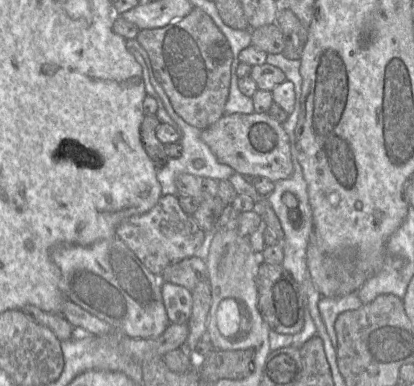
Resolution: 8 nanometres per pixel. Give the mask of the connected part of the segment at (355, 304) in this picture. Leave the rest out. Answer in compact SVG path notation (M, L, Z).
M357 293L341 297L321 297L318 308L333 347L337 351L338 339L335 330L337 317L346 311L357 310L363 305Z

